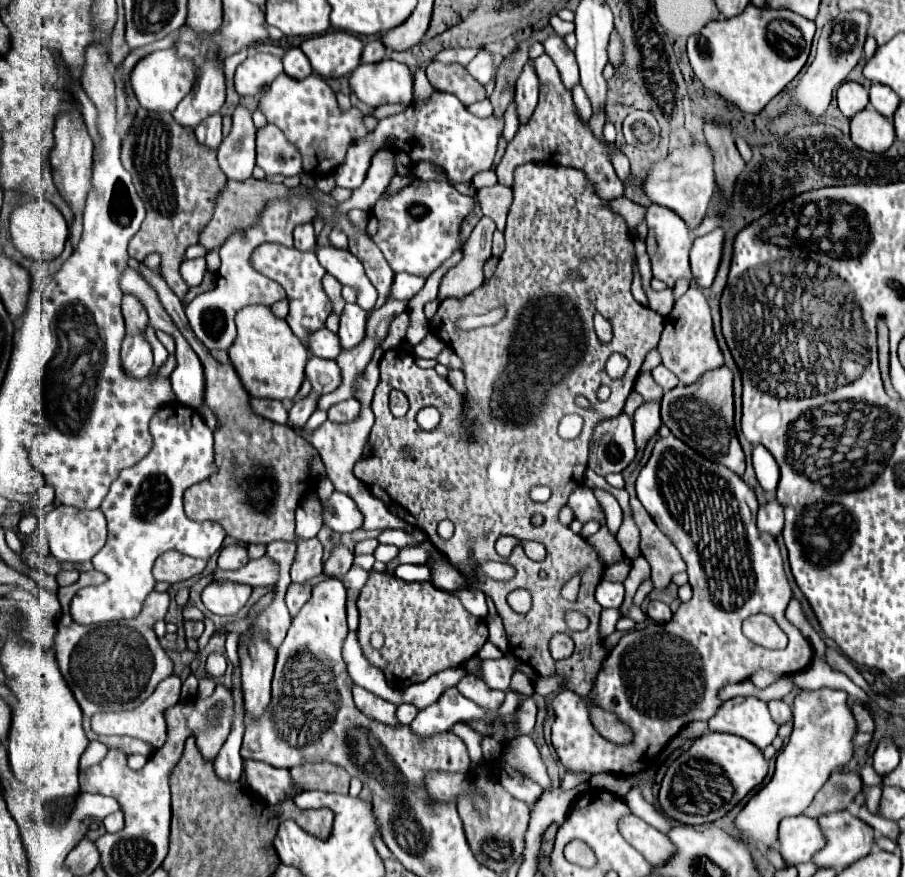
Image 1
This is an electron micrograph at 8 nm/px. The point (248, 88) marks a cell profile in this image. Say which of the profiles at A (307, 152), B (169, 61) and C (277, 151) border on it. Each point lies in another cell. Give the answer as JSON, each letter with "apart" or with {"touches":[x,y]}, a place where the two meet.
{"A":{"touches":[270,84]},"B":"apart","C":"apart"}

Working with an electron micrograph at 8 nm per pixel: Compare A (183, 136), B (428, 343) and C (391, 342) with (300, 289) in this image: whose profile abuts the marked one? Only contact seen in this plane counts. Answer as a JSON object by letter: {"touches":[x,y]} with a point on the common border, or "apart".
{"A":"apart","B":"apart","C":"apart"}

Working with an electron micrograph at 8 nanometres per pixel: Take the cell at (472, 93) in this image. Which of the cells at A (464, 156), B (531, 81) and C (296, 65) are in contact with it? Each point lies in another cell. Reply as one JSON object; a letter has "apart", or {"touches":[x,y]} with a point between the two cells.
{"A":{"touches":[452,94]},"B":"apart","C":"apart"}

